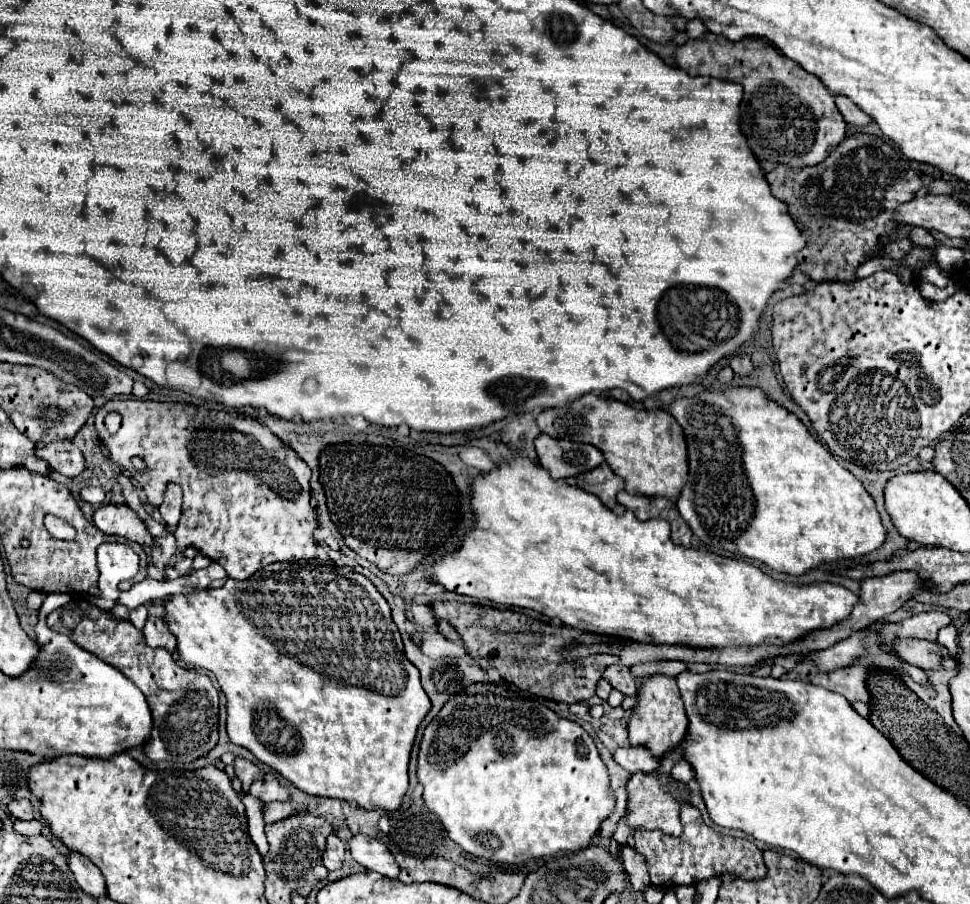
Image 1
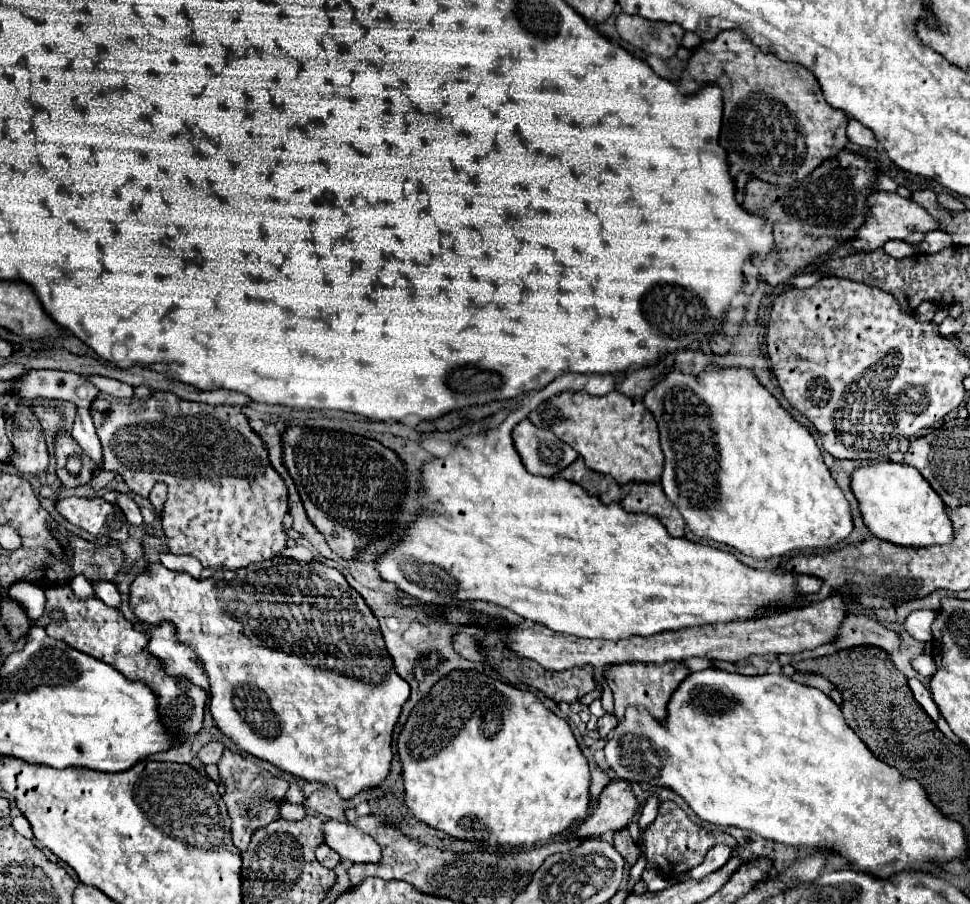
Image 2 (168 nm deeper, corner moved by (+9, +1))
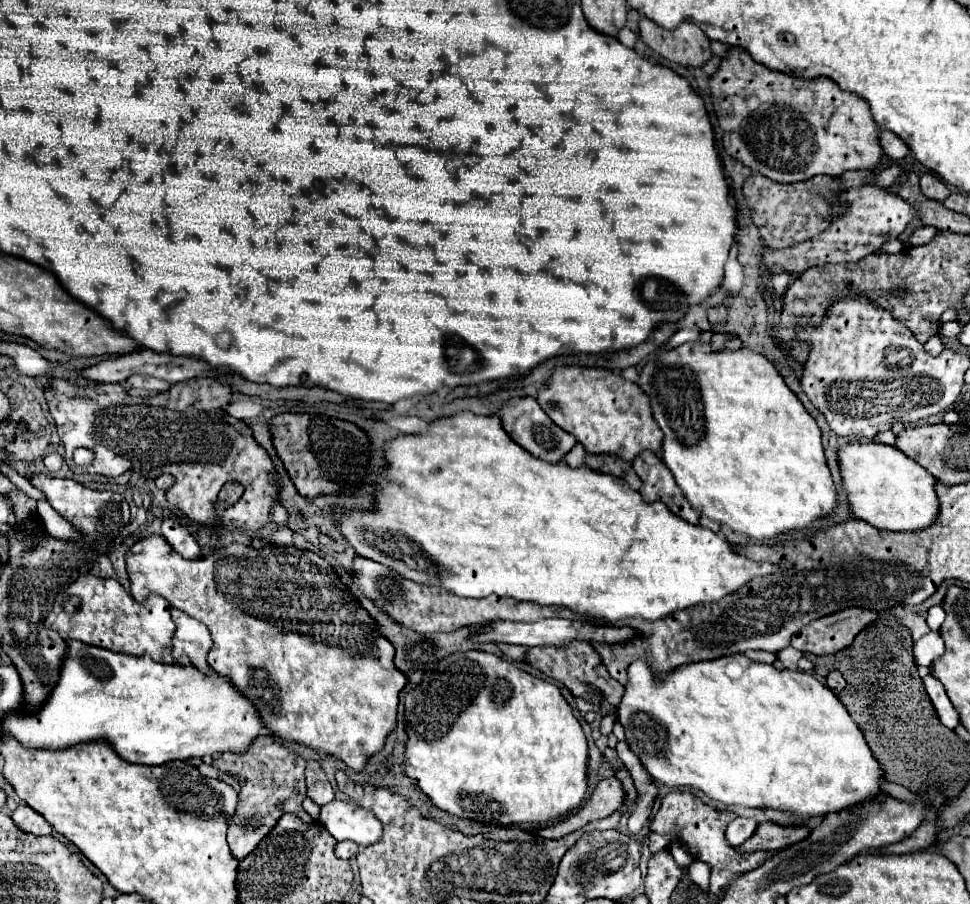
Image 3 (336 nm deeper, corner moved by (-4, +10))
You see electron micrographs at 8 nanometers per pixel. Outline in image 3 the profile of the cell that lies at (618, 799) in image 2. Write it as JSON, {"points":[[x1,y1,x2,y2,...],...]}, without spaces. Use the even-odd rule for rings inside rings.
{"points":[[616,777,604,779,594,787,592,797,578,811,572,811,572,815,568,815,560,823,538,829,536,833,540,833,540,837,546,837,546,839,566,837,568,833,582,829,590,821,604,819,604,817,612,815,614,811,618,811,624,805,624,797,626,797,626,793,624,793,620,779,616,779]]}

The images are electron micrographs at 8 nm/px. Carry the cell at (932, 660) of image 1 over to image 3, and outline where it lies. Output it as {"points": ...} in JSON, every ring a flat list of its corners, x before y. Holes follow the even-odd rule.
{"points":[[848,607,808,623,792,637,792,647,814,655,828,655,848,647,854,637,878,619,876,611,862,607]]}

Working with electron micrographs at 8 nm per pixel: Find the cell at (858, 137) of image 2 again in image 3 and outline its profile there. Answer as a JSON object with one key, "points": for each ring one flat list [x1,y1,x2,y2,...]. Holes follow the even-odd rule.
{"points":[[880,129,880,145,884,149,884,153,890,157,890,159,902,159,908,155,908,147,904,145,902,139,898,139,892,131,888,129]]}

